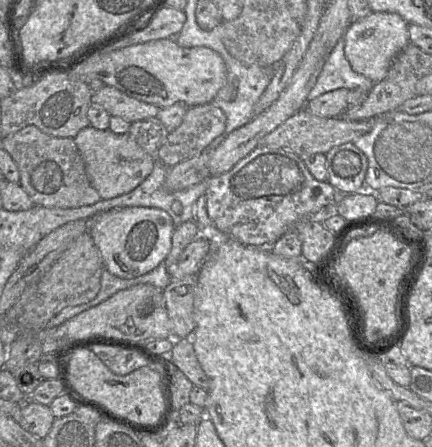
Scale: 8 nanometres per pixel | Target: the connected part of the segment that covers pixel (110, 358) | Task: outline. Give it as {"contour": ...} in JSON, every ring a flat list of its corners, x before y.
{"contour":[[101,345,91,350,116,375,124,376,150,365,148,357,138,351]]}

